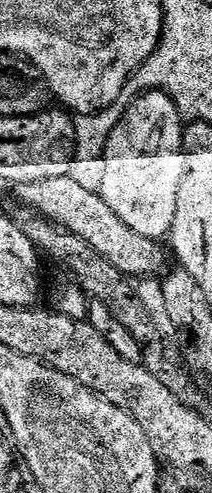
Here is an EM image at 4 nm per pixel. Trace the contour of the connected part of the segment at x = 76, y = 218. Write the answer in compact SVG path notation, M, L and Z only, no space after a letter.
M67 174L56 178L40 178L40 182L24 182L17 185L16 192L19 202L30 208L26 210L76 234L76 238L82 238L88 246L92 246L92 250L96 250L96 254L108 258L108 262L112 262L112 266L116 266L116 270L120 270L126 277L150 276L153 272L163 271L159 241L144 238L144 234L136 234L132 226L120 222L112 206L104 202L101 191L80 186L80 182Z

